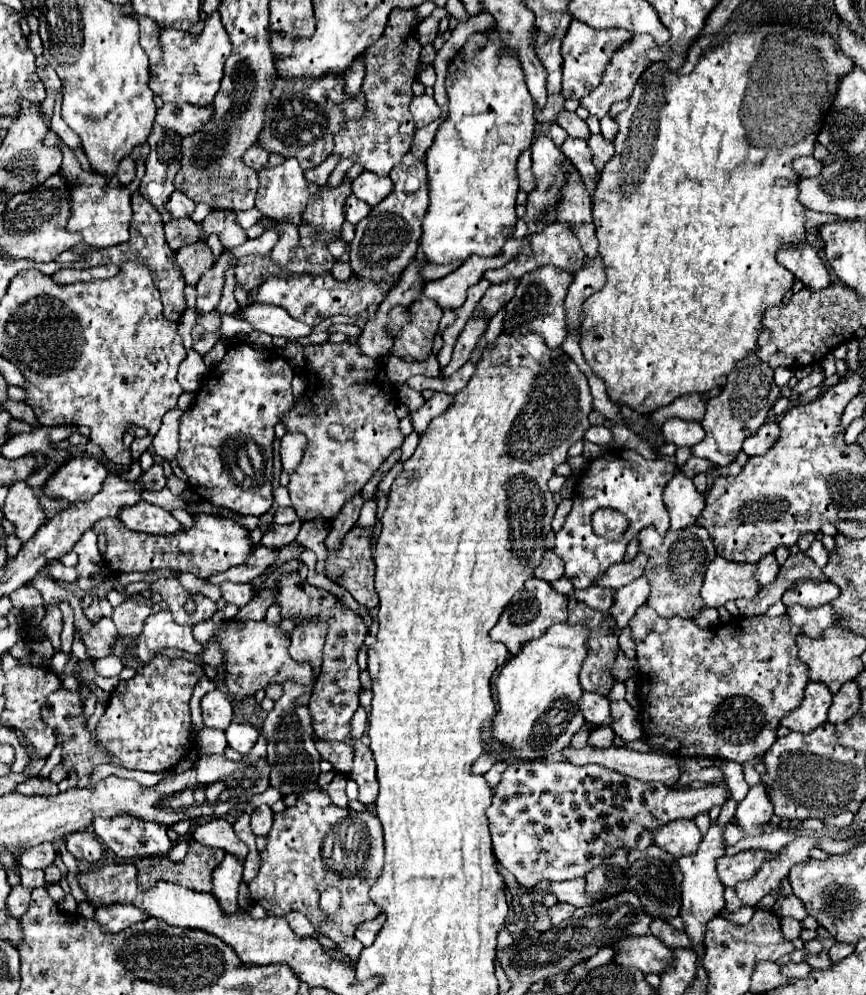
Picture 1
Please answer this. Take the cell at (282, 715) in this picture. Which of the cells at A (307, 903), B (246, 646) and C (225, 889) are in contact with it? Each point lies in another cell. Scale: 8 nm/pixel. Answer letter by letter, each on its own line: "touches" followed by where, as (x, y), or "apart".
A: touches (307, 791)
B: touches (297, 681)
C: apart

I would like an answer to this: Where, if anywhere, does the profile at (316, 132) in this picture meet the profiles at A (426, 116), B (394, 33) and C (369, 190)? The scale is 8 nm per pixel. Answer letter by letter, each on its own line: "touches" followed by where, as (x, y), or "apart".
A: apart
B: touches (350, 119)
C: apart

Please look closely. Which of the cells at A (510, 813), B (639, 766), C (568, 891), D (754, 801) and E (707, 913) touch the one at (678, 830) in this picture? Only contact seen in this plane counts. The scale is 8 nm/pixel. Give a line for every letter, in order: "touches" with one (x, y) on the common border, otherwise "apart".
A: touches (668, 823)
B: apart
C: apart
D: apart
E: touches (691, 853)

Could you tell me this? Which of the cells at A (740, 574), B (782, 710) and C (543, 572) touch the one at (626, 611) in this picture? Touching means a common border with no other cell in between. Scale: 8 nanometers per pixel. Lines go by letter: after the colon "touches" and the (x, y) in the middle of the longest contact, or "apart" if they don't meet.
A: apart
B: touches (634, 613)
C: apart

